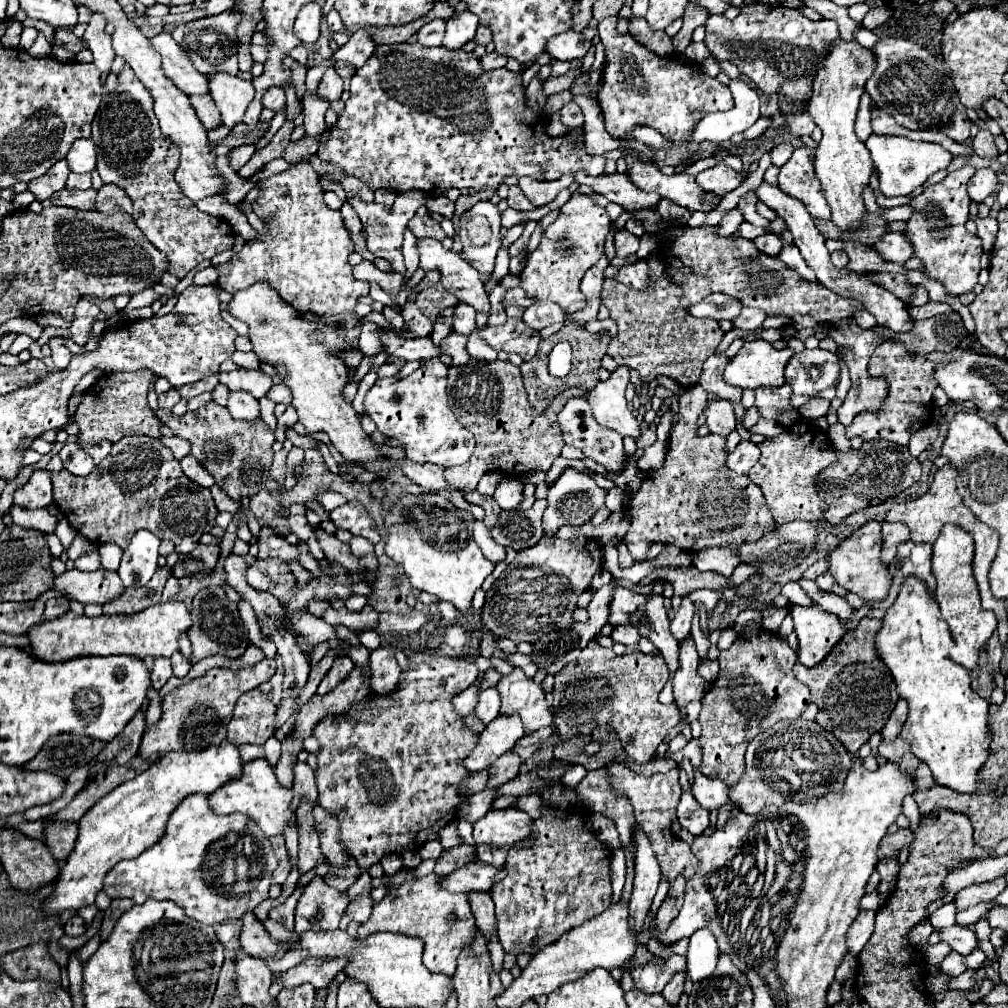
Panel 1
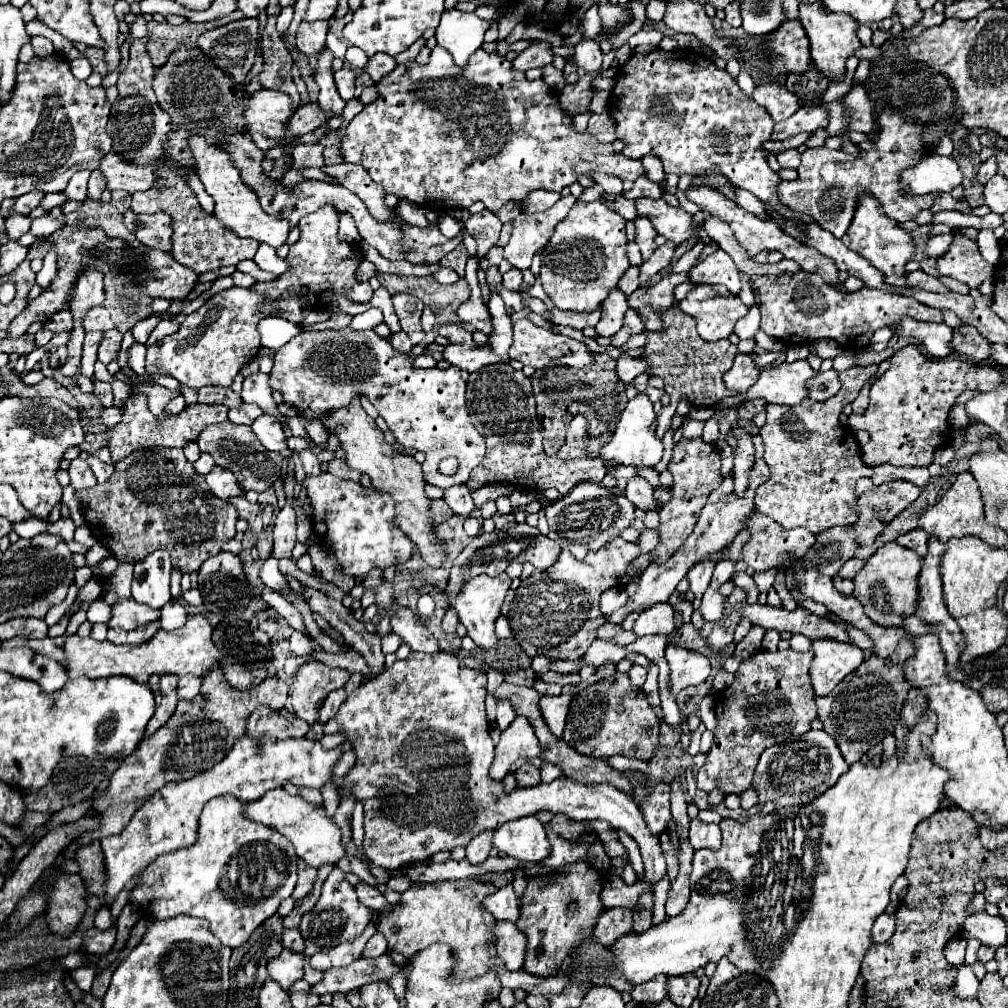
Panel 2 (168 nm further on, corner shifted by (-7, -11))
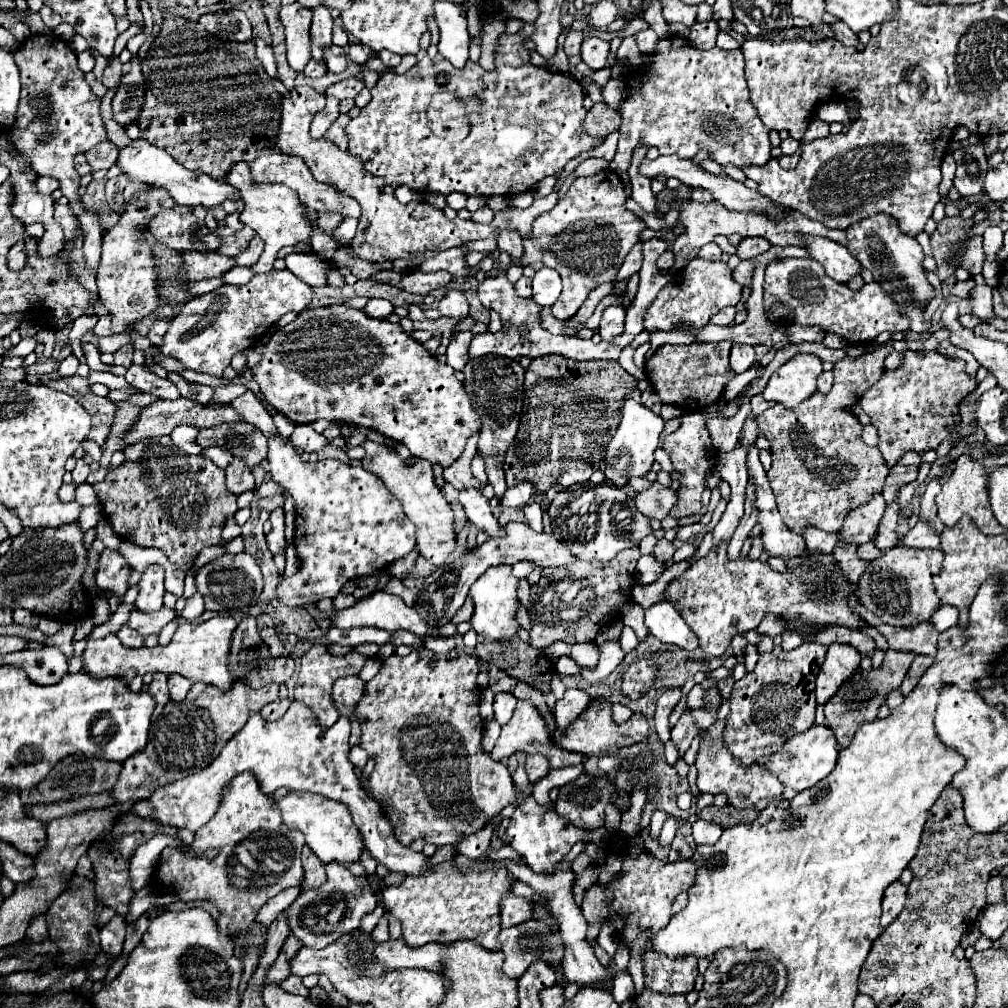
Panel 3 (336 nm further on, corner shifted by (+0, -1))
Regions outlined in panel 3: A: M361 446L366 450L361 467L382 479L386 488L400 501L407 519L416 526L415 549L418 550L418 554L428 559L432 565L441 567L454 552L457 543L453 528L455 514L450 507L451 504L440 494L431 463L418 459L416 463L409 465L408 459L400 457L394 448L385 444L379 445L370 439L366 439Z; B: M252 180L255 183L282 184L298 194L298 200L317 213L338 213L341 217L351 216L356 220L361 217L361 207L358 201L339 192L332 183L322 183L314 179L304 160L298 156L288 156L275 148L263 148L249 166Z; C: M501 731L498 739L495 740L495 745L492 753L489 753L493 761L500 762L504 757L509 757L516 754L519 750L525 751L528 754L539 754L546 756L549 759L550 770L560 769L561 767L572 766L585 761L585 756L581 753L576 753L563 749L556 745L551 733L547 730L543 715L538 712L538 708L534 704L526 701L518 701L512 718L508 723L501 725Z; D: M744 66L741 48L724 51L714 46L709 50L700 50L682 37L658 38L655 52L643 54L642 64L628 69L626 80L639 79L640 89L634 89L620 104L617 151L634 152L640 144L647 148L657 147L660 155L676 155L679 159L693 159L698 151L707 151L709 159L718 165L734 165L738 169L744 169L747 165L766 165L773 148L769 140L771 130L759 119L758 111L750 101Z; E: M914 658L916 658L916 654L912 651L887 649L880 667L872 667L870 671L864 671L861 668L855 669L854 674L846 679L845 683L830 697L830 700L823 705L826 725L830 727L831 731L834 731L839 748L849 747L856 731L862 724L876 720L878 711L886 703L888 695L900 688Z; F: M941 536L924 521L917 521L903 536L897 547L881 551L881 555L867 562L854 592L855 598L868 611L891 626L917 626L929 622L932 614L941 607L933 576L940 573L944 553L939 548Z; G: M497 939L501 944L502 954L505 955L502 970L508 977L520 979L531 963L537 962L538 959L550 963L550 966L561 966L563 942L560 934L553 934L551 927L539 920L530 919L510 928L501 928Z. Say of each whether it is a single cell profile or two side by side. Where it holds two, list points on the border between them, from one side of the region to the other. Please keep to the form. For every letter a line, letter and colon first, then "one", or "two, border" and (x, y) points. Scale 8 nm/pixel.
A: one
B: one
C: one
D: one
E: one
F: two, border (899, 544), (917, 548), (938, 548)
G: one

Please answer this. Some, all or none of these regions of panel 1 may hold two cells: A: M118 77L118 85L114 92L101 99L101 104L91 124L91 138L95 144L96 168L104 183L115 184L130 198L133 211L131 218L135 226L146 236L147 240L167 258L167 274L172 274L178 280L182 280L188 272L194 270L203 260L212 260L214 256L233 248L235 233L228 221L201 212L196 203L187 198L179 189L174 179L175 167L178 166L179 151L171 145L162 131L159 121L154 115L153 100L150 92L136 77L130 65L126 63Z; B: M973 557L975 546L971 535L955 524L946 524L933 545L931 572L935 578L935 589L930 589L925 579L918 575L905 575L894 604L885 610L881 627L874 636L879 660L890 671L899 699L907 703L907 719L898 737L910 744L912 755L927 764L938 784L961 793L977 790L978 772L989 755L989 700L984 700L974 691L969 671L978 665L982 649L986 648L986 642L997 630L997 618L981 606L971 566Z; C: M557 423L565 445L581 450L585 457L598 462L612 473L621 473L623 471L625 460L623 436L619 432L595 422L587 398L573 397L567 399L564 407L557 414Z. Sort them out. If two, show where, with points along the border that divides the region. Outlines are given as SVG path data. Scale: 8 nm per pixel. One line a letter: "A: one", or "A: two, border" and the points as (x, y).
A: one
B: two, border (934, 590), (933, 595), (941, 617), (947, 624), (954, 643), (949, 656), (968, 671)
C: one

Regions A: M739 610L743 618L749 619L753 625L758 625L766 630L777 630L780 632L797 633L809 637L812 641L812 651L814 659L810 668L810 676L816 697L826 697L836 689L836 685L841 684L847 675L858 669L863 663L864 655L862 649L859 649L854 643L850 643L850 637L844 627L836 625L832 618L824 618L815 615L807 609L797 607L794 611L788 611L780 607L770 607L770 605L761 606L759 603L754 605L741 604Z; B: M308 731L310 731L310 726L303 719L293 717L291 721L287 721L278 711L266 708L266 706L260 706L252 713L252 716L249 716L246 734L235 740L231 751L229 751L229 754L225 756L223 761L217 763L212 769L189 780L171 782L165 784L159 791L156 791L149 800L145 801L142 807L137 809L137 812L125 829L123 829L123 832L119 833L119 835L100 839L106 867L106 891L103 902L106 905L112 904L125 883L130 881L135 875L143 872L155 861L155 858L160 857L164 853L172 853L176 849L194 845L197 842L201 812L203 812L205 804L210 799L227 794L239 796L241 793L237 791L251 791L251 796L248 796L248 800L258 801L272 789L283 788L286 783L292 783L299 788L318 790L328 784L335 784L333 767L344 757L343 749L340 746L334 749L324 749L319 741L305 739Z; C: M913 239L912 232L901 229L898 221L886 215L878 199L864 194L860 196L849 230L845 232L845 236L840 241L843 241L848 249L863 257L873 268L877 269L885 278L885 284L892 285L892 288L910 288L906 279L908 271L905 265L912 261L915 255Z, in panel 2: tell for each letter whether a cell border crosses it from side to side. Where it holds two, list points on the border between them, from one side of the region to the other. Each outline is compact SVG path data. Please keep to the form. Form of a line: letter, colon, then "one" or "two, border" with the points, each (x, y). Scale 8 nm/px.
A: two, border (812, 642), (816, 639), (849, 642)
B: two, border (246, 734), (253, 737), (267, 735), (281, 739), (304, 737)
C: one

